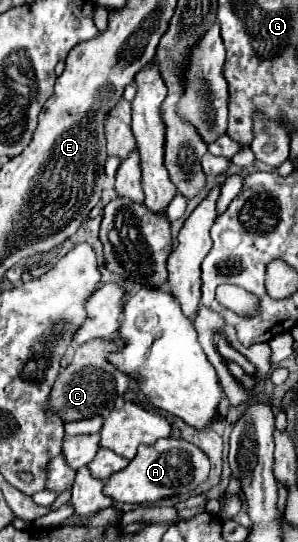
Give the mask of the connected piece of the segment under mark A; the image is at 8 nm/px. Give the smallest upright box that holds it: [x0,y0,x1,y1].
[104,438,210,504]

